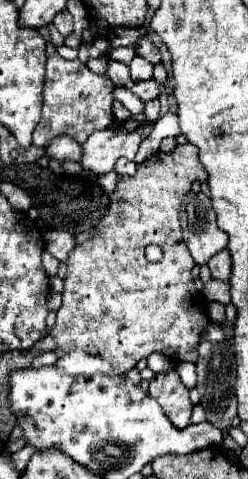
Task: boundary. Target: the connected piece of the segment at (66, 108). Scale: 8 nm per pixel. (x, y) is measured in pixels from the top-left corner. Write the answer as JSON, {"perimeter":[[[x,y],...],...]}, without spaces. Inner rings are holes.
{"perimeter":[[[53,55],[47,61],[47,75],[45,75],[45,87],[43,87],[43,119],[37,123],[33,131],[33,145],[45,147],[51,139],[59,135],[67,135],[79,145],[87,141],[87,137],[97,129],[107,129],[113,123],[111,113],[111,91],[113,83],[109,77],[101,77],[93,73],[87,65],[83,65],[79,59],[67,61],[59,55]]]}

